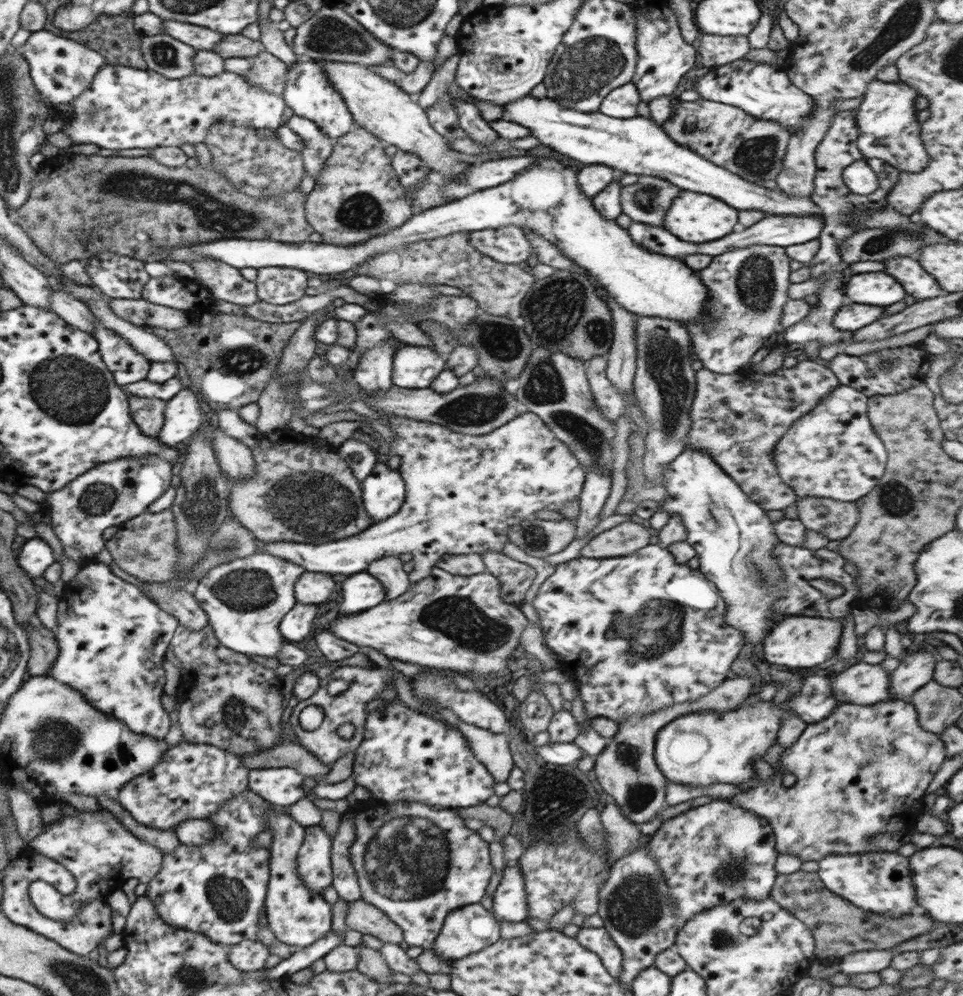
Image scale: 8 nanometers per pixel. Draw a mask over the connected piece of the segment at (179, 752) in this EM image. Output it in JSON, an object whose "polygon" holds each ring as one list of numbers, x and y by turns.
{"polygon":[[183,740,174,746,168,747,164,759,158,761,158,764,156,764,154,768,151,768,148,772,142,773,140,776,135,776,132,780,128,781,124,785,124,788,120,789,118,802,126,809,132,818,134,818,134,821,139,824,151,828,162,829,163,831,174,831,182,821,190,820,190,818,208,819,209,817,212,817,214,813,218,812,219,808,223,807,223,804,226,804,227,800,244,792,247,788,249,788,249,768,246,768,242,764,241,758,238,755,222,748,212,746,211,744,194,744]]}

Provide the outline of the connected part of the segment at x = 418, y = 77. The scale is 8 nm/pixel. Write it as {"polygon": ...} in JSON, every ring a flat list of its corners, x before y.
{"polygon":[[419,61,414,72,406,74,398,70,392,64,380,65,372,68,380,77,392,81,399,86,405,93,416,96,422,92,424,87,429,83,431,76,435,71,433,62]]}

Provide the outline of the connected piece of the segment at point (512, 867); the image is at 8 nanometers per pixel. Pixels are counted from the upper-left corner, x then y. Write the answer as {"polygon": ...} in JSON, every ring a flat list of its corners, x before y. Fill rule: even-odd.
{"polygon":[[510,863,502,870,502,880,494,892,492,900,496,920,522,922,528,916,528,893,526,879,522,877,520,866]]}

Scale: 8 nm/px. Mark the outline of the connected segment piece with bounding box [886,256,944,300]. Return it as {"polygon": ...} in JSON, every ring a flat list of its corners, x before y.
{"polygon":[[892,258,886,262,886,272,890,276,894,276,904,288,908,294,916,294,914,298,936,298,944,294,943,288,938,284,937,280,934,280,928,272,924,272,922,265,912,258]]}

